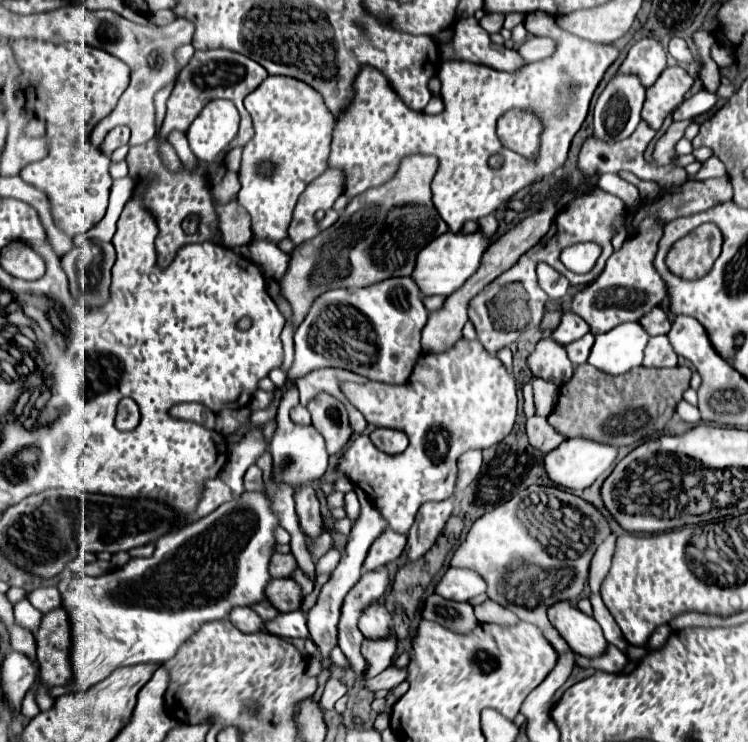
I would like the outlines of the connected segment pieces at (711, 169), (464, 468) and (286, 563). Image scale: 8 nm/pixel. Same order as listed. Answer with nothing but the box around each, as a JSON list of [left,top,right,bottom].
[[693,156,725,180],[457,450,481,492],[269,554,297,578]]

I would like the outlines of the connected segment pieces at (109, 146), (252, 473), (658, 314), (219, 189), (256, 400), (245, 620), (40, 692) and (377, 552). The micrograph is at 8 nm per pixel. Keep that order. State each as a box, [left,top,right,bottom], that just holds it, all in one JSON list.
[[101,126,129,156],[245,466,263,490],[639,308,671,336],[211,172,241,204],[249,390,273,410],[229,608,265,632],[37,680,53,710],[363,530,407,572]]

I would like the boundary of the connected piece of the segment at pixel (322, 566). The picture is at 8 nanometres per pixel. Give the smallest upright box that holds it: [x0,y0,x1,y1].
[317,546,341,574]

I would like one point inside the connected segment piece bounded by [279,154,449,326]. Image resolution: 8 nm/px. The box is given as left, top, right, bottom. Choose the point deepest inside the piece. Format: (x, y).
(378, 236)

